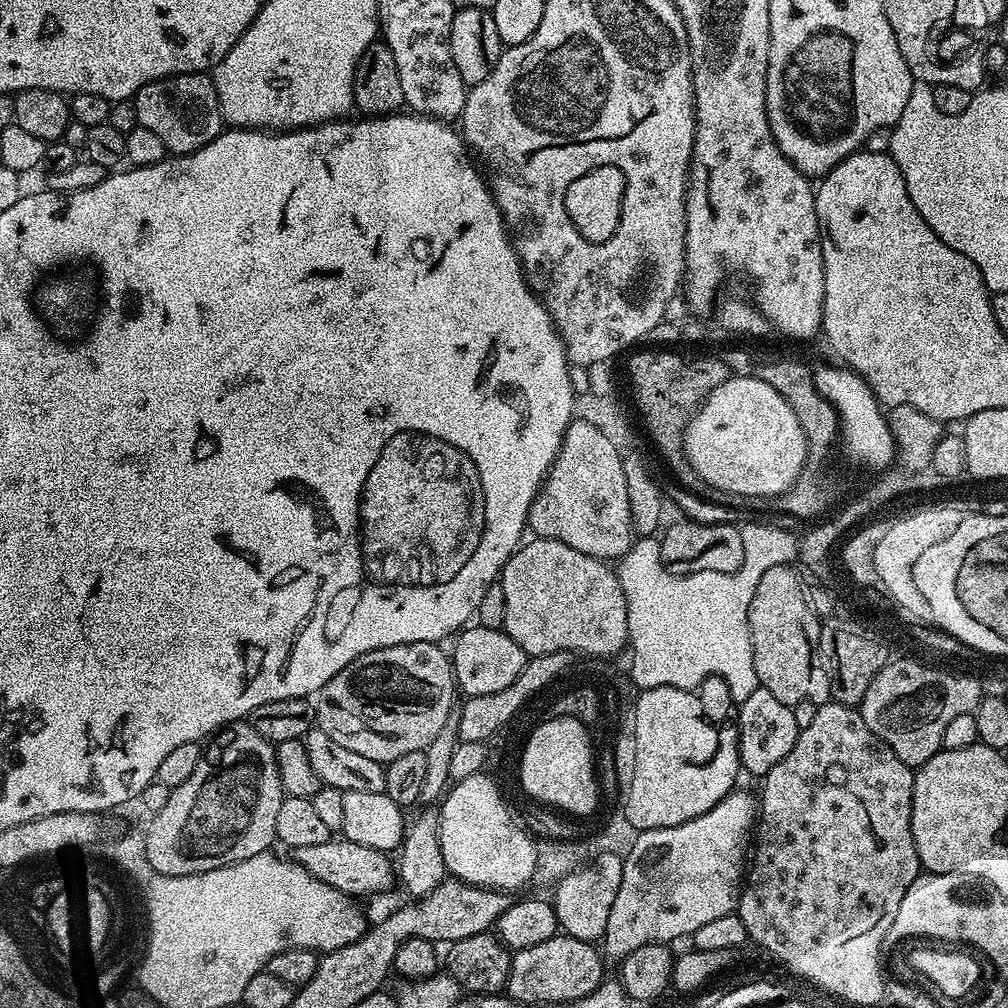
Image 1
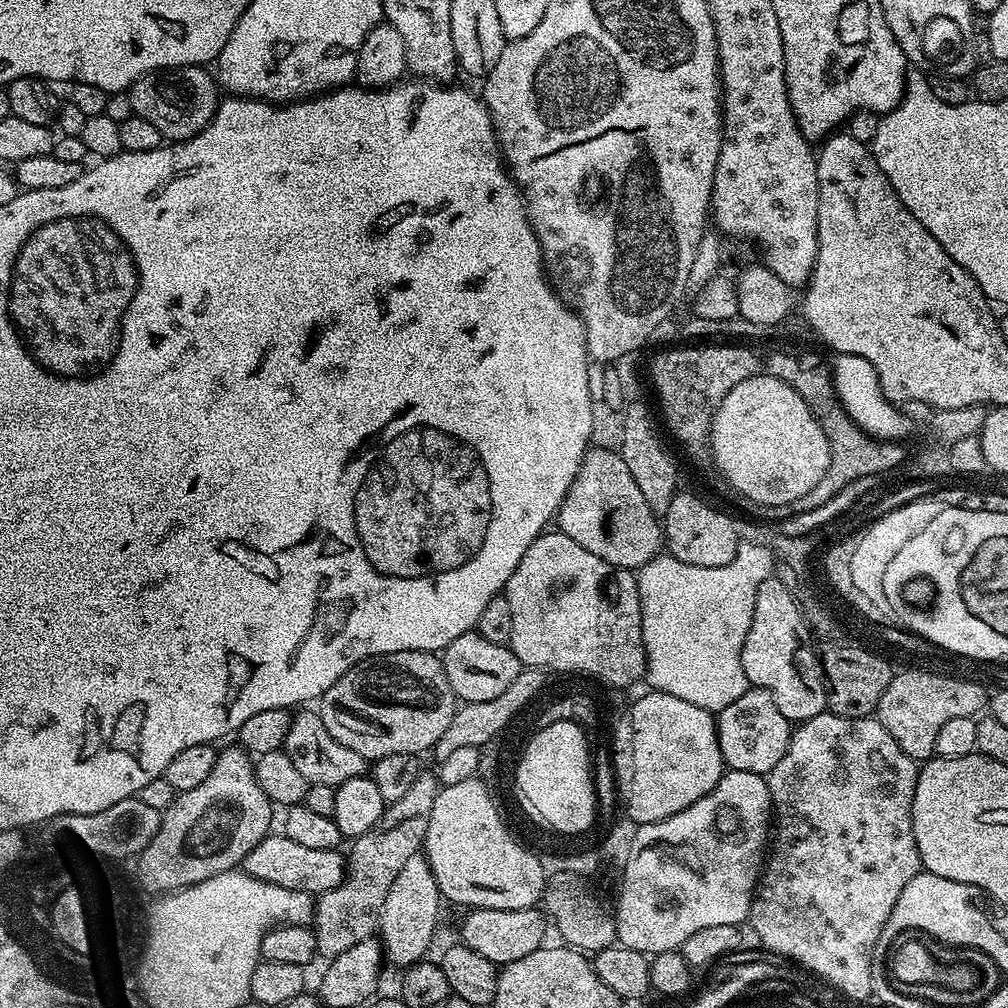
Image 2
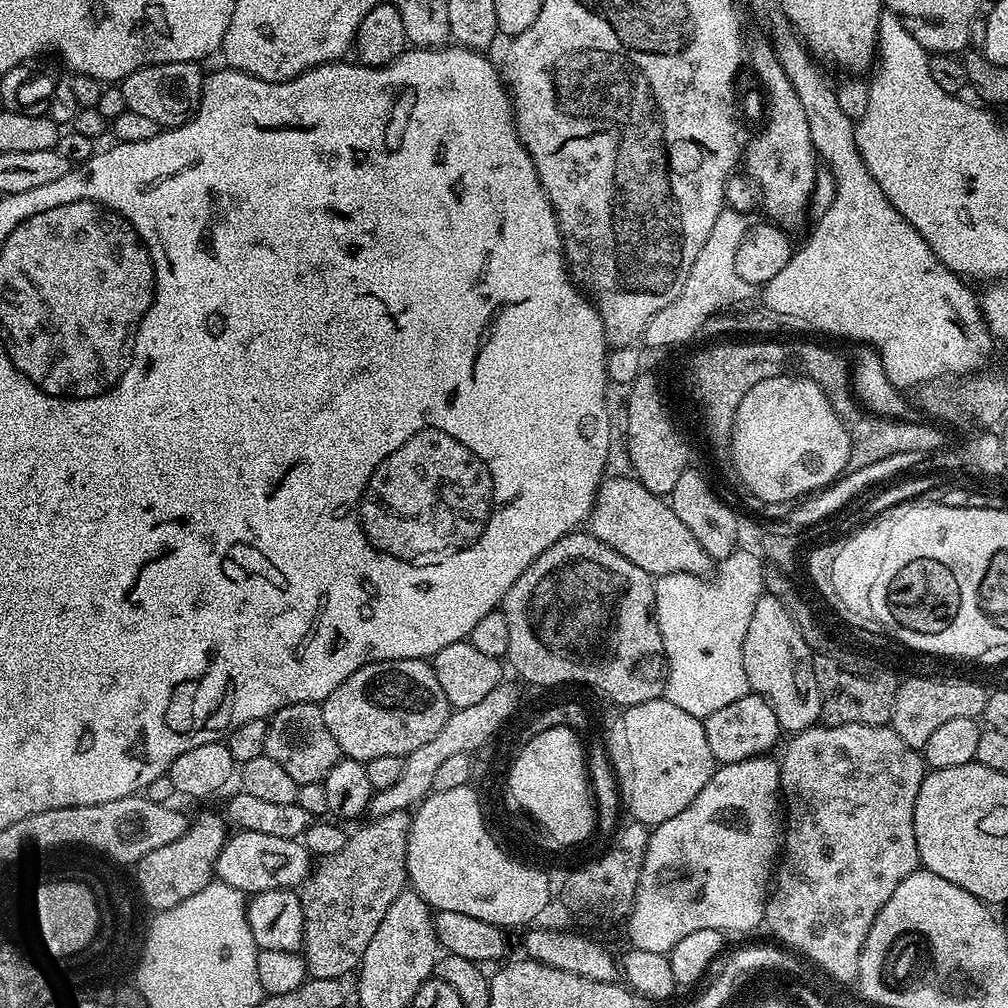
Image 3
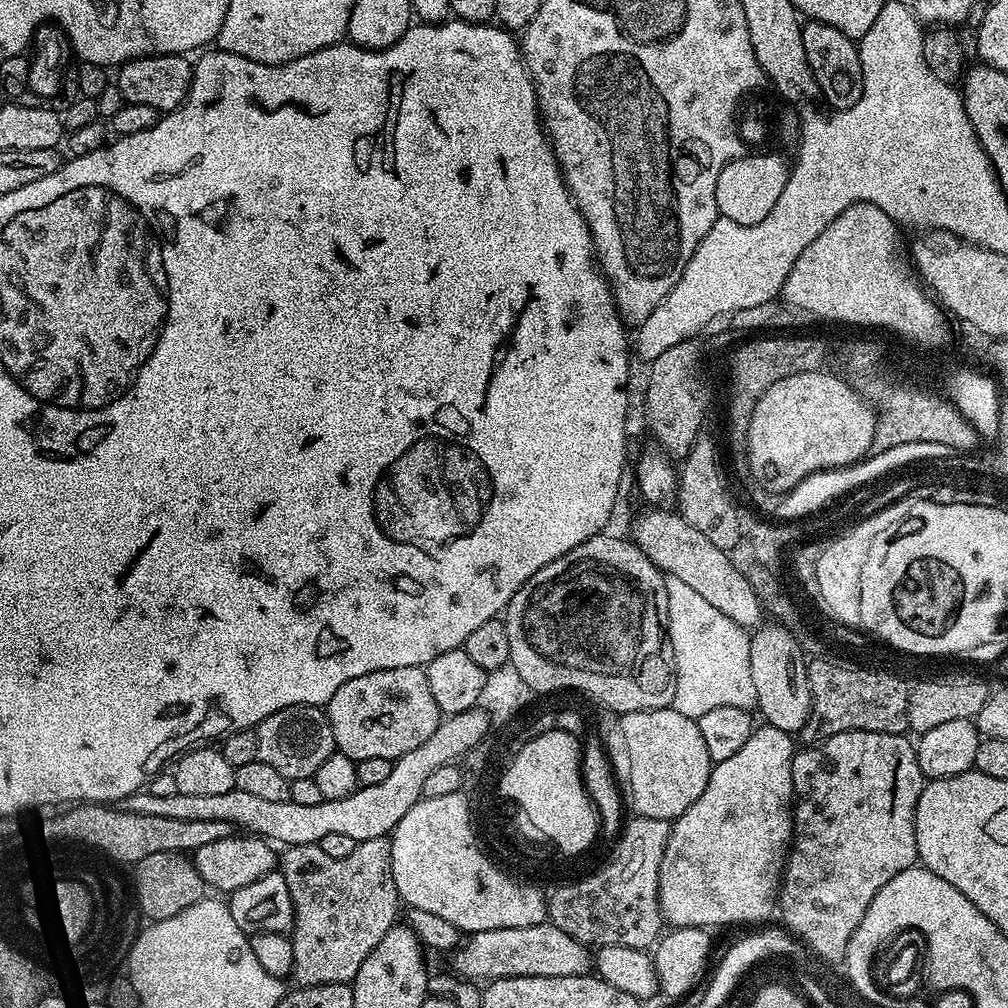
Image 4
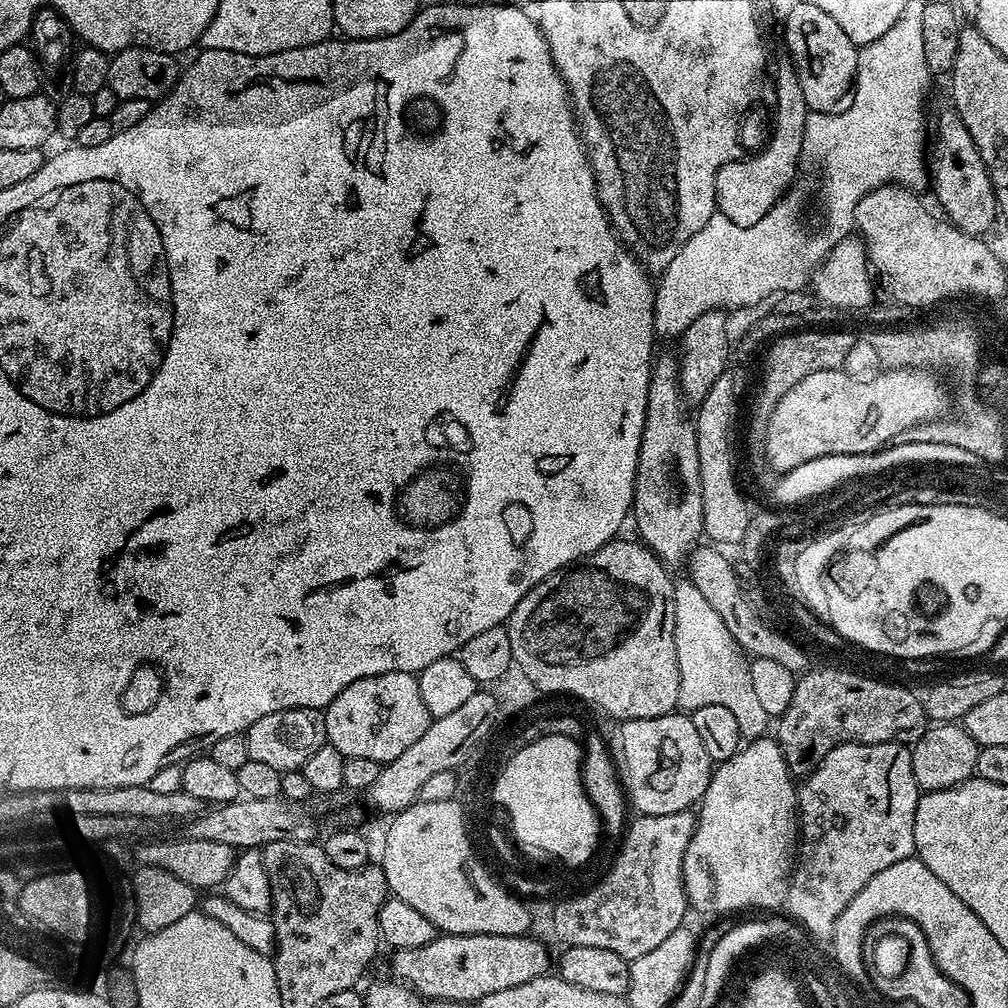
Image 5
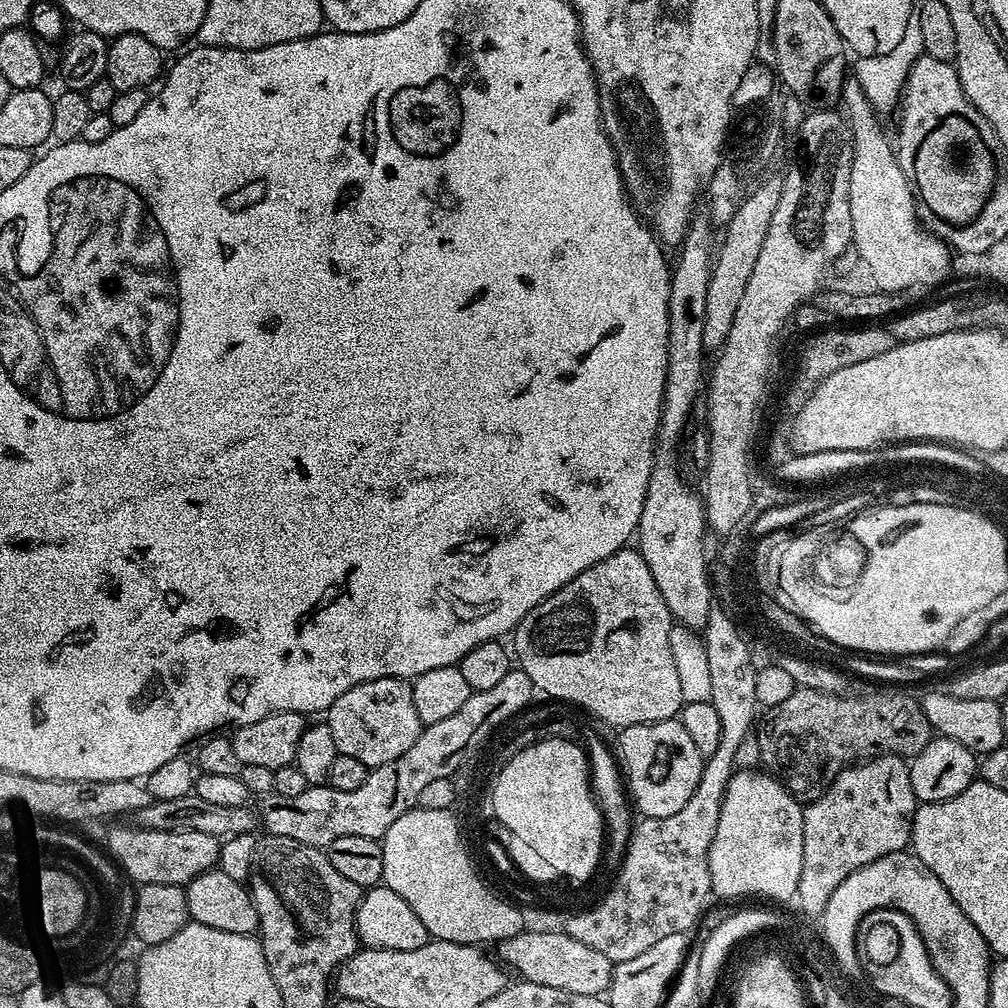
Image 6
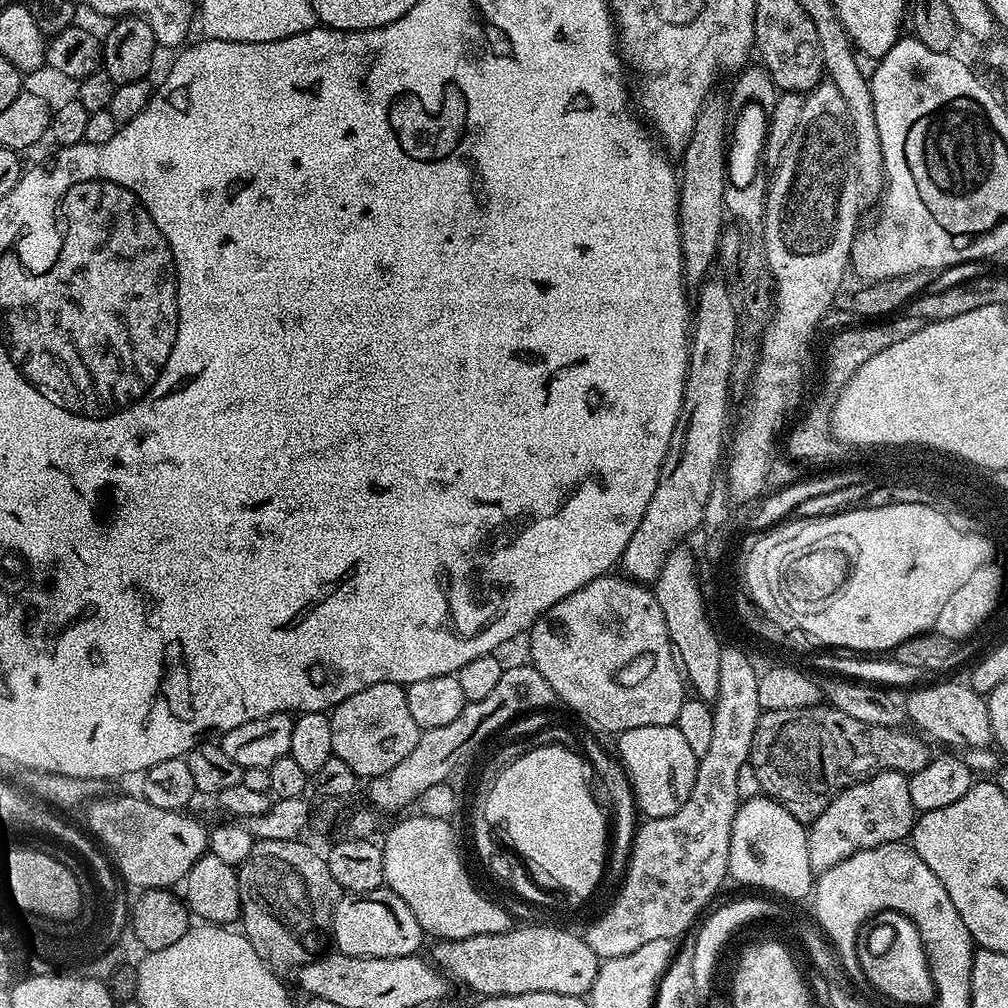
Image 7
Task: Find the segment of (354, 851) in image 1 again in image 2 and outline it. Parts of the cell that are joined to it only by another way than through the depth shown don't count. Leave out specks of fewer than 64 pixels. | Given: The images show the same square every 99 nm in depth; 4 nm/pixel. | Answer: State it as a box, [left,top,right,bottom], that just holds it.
[243,834,346,894]

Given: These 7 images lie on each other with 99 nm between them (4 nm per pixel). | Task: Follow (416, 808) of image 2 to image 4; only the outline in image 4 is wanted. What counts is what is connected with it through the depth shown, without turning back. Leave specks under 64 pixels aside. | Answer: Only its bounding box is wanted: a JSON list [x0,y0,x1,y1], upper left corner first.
[278,836,402,988]

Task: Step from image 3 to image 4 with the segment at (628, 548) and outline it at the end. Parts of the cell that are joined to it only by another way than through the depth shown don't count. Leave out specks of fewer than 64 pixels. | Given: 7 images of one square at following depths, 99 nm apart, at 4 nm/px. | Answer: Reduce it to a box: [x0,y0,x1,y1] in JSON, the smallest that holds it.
[634,506,762,630]

